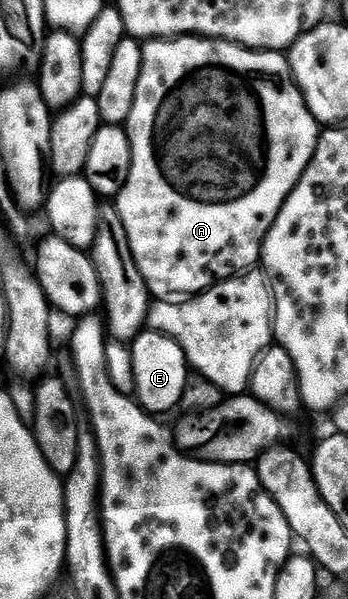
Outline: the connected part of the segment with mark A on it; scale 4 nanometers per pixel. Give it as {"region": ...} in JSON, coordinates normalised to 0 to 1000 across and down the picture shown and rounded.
{"region":[[[555,60],[506,62],[500,65],[434,65],[411,75],[411,104],[405,105],[405,132],[394,139],[394,165],[382,165],[382,185],[371,192],[365,204],[359,204],[359,214],[365,217],[365,230],[376,240],[376,284],[371,285],[371,299],[359,306],[359,312],[342,321],[336,341],[342,357],[348,359],[348,372],[359,372],[359,392],[371,392],[371,412],[382,419],[394,446],[417,466],[422,487],[445,499],[503,499],[517,492],[569,492],[595,482],[609,482],[615,476],[629,474],[635,469],[655,469],[661,462],[681,462],[730,451],[747,441],[756,427],[756,401],[767,396],[767,387],[784,379],[796,359],[810,352],[825,329],[848,317],[848,309],[868,299],[871,287],[899,265],[922,220],[920,204],[908,202],[905,194],[888,185],[882,167],[871,164],[868,152],[848,140],[845,129],[836,127],[836,104],[810,87],[710,82],[698,75],[672,75],[667,68],[632,68],[626,65]]]}

